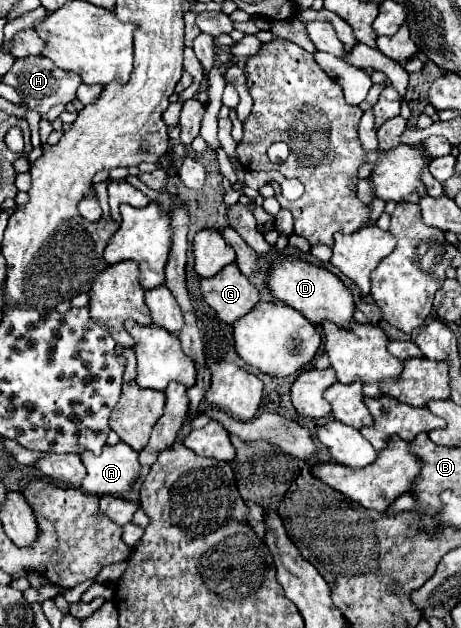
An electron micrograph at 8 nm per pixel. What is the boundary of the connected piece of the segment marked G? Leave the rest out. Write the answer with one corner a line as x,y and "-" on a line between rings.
236,263
226,265
216,277
200,281
200,293
224,323
244,317
258,301
258,289
240,273

